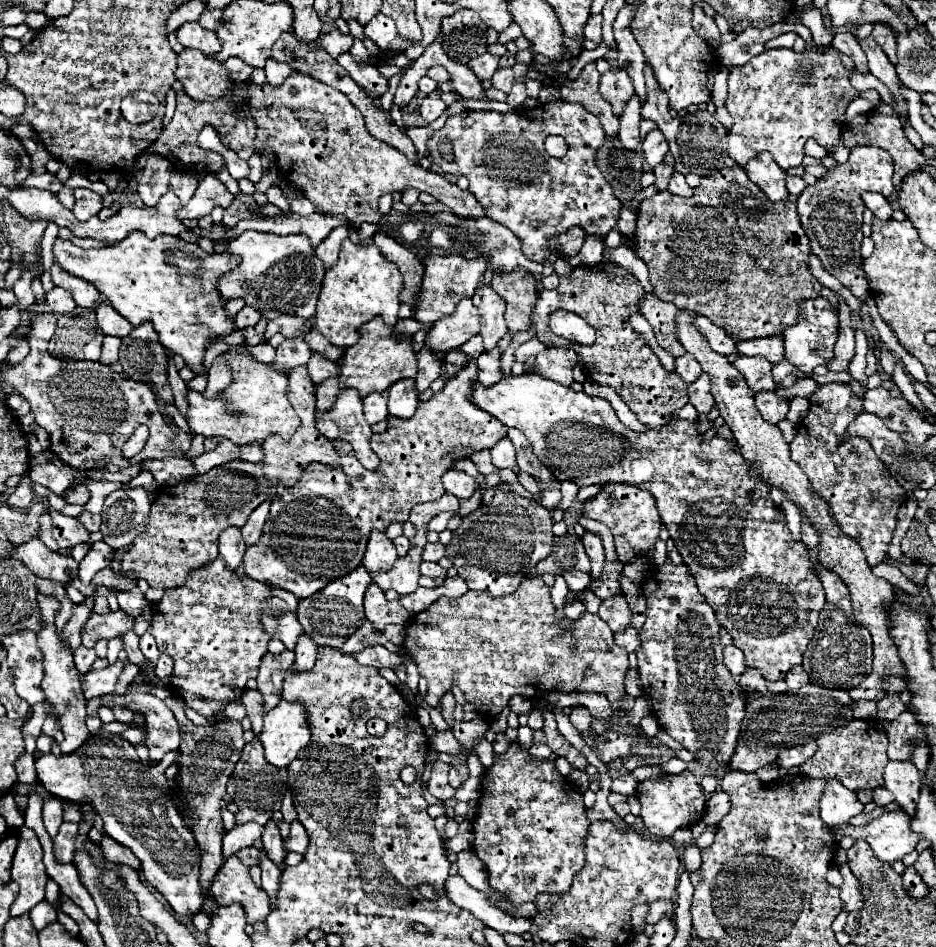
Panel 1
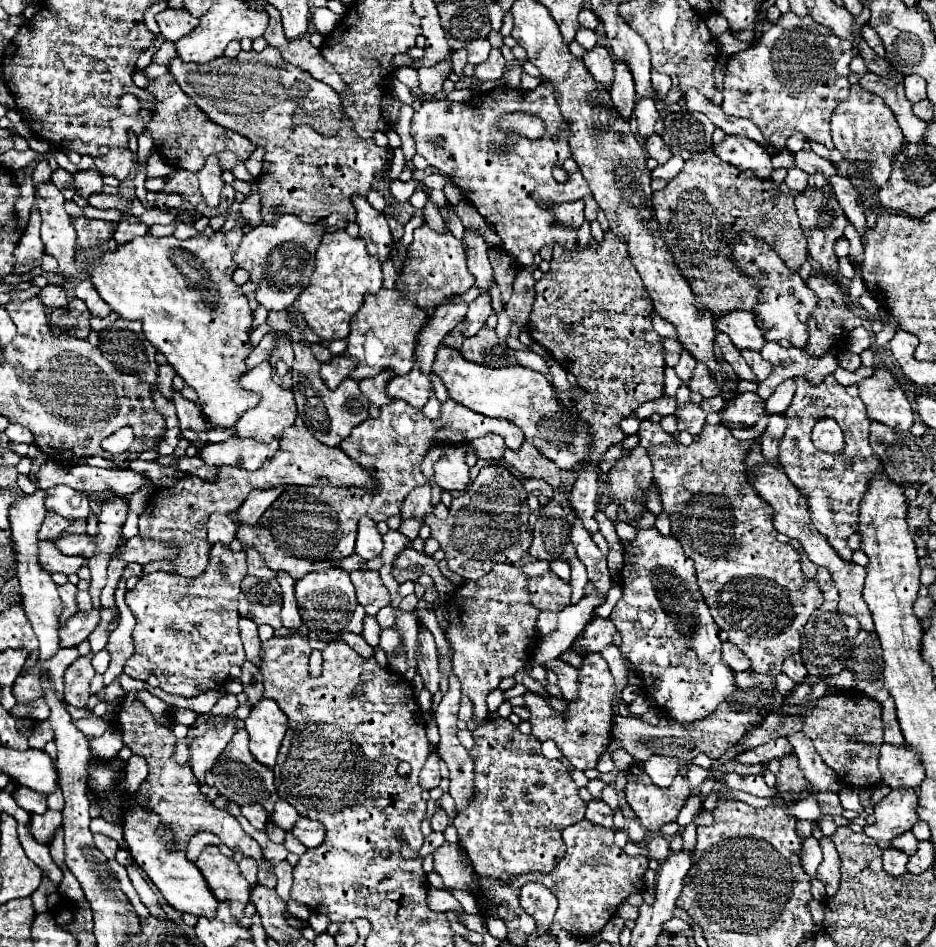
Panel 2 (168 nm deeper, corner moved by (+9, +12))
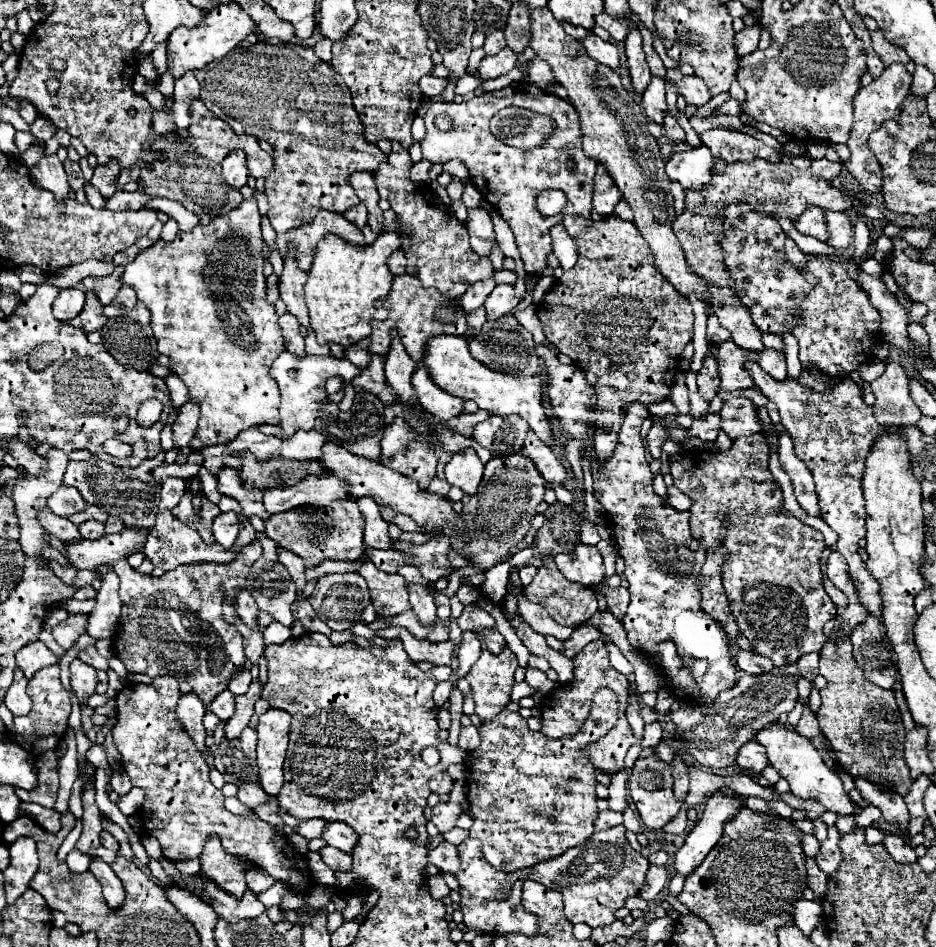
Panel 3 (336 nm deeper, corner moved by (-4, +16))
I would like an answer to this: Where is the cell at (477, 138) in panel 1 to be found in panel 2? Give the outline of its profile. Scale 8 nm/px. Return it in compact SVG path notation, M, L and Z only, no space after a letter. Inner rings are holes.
M544 82L534 92L520 92L520 90L510 90L506 86L500 86L496 90L478 94L476 98L462 102L462 104L450 102L450 100L422 102L422 106L412 116L410 134L416 142L416 154L424 156L432 168L436 168L440 174L448 176L452 180L452 184L456 184L464 192L464 196L476 206L476 210L486 218L486 222L502 238L502 248L520 266L530 266L532 258L538 254L538 250L544 244L554 246L560 240L560 224L556 222L552 212L538 208L538 204L536 204L538 200L548 200L554 204L554 202L574 202L574 200L582 198L586 202L586 220L588 222L596 220L596 212L598 212L598 204L590 196L590 188L588 188L582 172L578 172L578 164L574 164L574 158L570 156L570 146L568 146L570 130L566 128L562 114L558 112L554 90L548 86L550 84ZM516 110L524 110L524 112L540 116L546 124L546 136L542 140L530 142L530 140L522 140L522 136L506 136L504 132L498 132L494 128L494 120L498 120L498 116L502 112L516 112ZM556 162L562 162L564 170L570 176L566 184L558 184L552 178L552 168Z

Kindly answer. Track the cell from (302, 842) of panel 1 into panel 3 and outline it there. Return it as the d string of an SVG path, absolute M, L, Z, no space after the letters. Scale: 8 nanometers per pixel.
M327 822L321 838L325 840L327 846L333 846L333 848L339 848L343 852L351 852L353 846L355 846L355 838L357 834L343 822Z

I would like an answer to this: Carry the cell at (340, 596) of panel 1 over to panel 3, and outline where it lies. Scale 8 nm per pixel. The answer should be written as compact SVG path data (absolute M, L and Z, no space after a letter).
M345 572L345 574L327 574L317 580L315 592L309 596L311 606L315 608L317 616L333 630L343 632L355 626L361 620L363 610L369 606L369 588L365 578L359 572Z

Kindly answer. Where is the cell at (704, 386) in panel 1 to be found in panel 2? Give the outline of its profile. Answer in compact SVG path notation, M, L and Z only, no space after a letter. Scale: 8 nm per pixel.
M698 362L698 366L694 368L694 376L692 376L692 380L688 380L688 388L692 392L702 394L702 398L712 398L712 396L720 394L720 386L716 384L714 374L702 362Z

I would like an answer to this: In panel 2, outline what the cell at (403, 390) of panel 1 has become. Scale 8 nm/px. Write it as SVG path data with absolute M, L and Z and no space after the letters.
M414 366L410 374L394 376L390 384L386 386L386 392L390 398L404 400L414 408L422 408L428 402L428 398L432 396L432 390L434 386L430 382L430 376L422 374L418 366Z

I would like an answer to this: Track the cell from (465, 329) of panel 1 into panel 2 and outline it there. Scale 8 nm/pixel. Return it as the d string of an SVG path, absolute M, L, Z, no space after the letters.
M480 294L474 302L470 302L468 306L468 330L464 332L464 336L474 336L488 320L488 316L492 314L492 302L490 302L490 294Z

